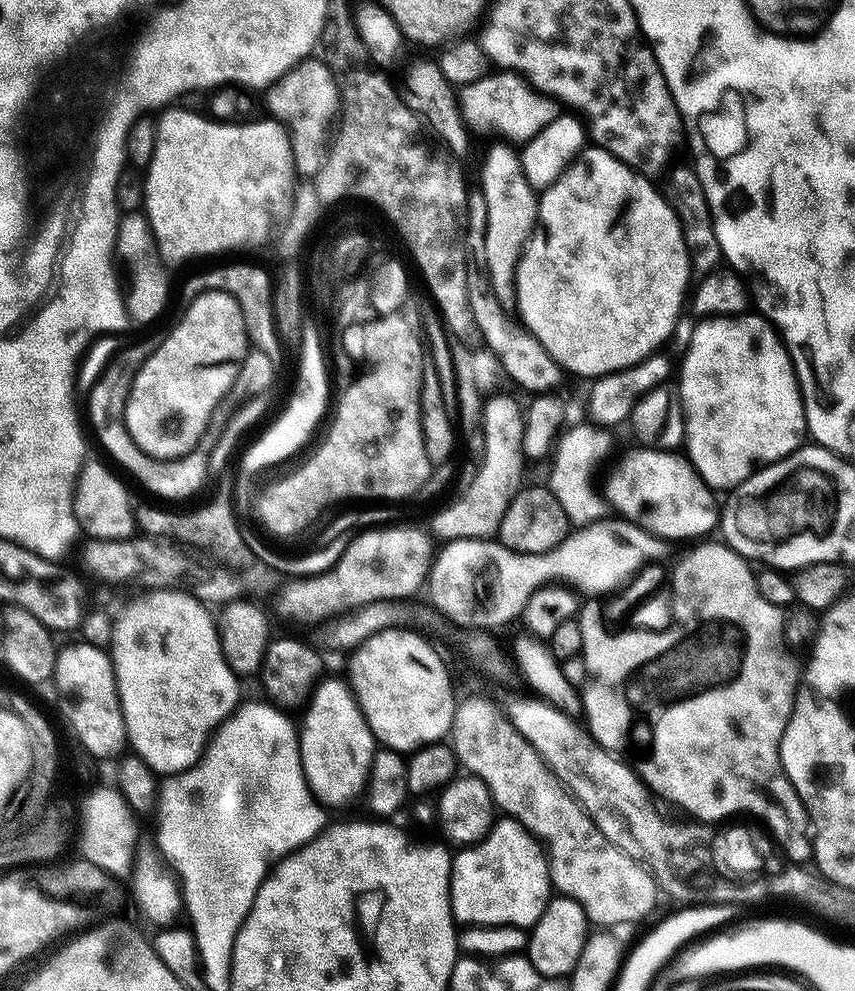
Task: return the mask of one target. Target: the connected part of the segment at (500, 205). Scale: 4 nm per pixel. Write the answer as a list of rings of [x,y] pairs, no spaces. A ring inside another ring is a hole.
[[[496,142],[484,156],[484,169],[480,172],[480,188],[484,191],[482,203],[486,206],[486,230],[484,231],[484,260],[488,280],[492,284],[498,302],[505,306],[516,302],[516,267],[524,245],[532,239],[538,224],[538,192],[530,186],[515,147]],[[508,147],[508,148],[507,148]]]

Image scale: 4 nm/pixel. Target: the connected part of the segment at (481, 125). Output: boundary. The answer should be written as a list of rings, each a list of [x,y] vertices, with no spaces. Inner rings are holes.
[[[496,70],[483,76],[478,82],[463,85],[458,92],[458,103],[460,114],[469,129],[497,132],[500,135],[497,137],[508,142],[533,140],[558,112],[557,103],[551,97],[546,97],[543,92],[527,86],[525,81],[511,70]]]

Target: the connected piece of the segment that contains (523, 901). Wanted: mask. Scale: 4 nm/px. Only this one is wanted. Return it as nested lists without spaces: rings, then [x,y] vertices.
[[[500,818],[477,844],[461,847],[452,858],[452,919],[460,926],[512,924],[531,929],[553,895],[548,857],[541,841],[517,820]]]

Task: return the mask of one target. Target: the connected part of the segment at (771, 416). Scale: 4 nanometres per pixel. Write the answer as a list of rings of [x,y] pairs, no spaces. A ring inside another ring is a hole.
[[[759,314],[718,316],[715,318],[706,318],[700,322],[700,325],[693,330],[692,337],[690,337],[688,340],[688,349],[686,349],[684,352],[684,361],[682,361],[680,364],[680,396],[678,392],[678,403],[684,414],[684,444],[686,445],[686,449],[688,448],[688,452],[686,451],[687,459],[692,461],[692,467],[696,469],[697,474],[700,475],[700,479],[706,481],[706,483],[708,483],[708,487],[713,490],[721,490],[720,488],[724,488],[723,490],[731,490],[740,487],[740,484],[743,482],[743,480],[748,479],[748,477],[751,476],[753,472],[757,471],[757,469],[759,469],[761,466],[772,464],[775,460],[785,460],[790,453],[801,447],[806,440],[808,423],[804,417],[804,399],[802,399],[800,396],[800,383],[797,382],[796,372],[794,369],[792,369],[792,360],[790,357],[788,357],[788,349],[785,348],[783,341],[780,339],[780,333],[772,327],[772,324],[769,322],[769,320],[764,319],[764,317]]]

